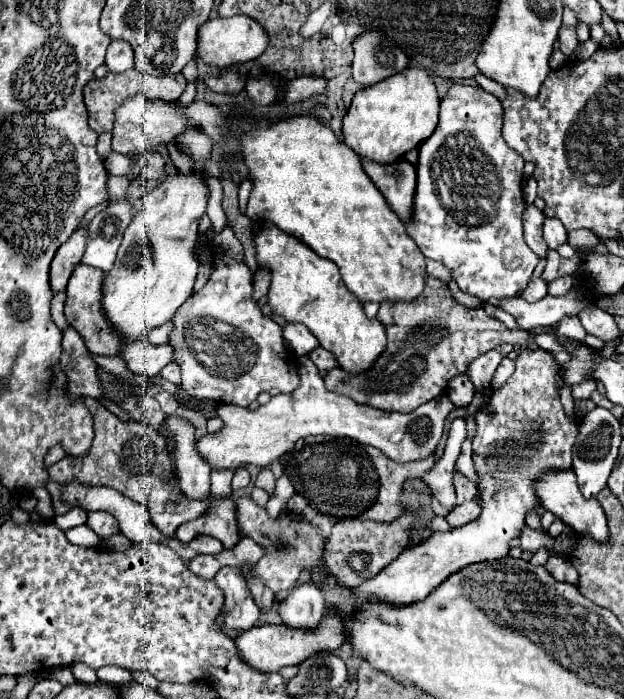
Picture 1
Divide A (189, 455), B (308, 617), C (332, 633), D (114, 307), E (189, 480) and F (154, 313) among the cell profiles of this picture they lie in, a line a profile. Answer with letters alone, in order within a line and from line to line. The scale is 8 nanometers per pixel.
A E
B
C
D F

